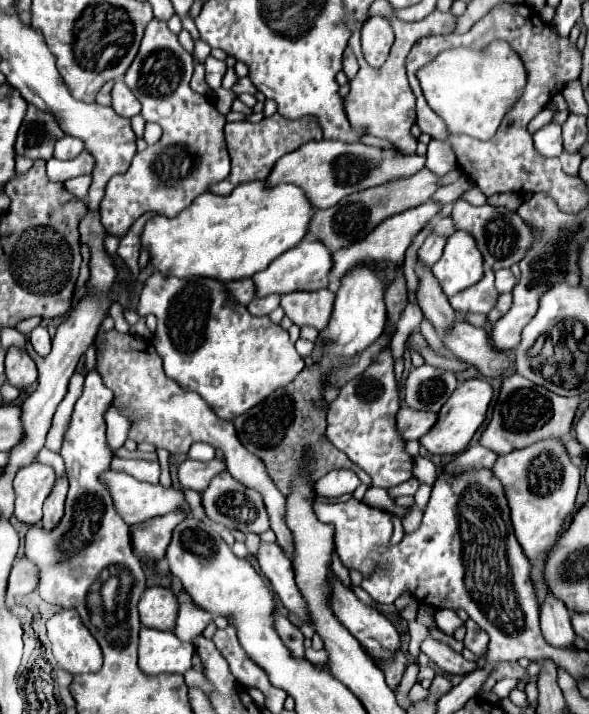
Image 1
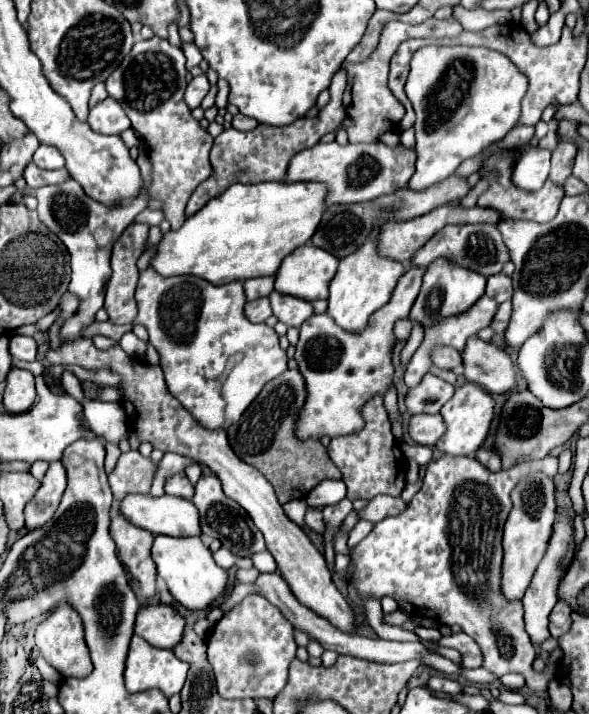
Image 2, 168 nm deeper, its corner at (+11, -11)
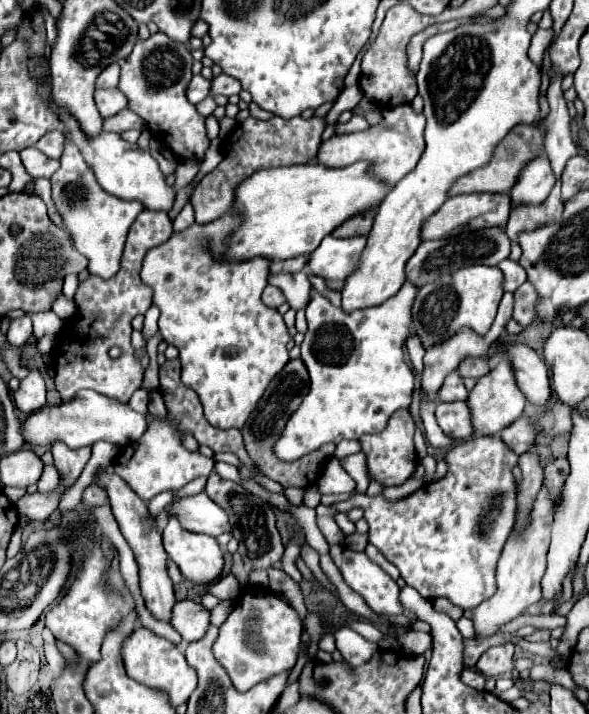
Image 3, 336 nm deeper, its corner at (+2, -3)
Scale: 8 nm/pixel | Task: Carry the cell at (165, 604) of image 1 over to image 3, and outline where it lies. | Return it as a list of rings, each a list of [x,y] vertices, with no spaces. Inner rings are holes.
[[[189,599],[177,601],[169,623],[183,637],[185,643],[191,643],[205,635],[209,627],[209,611],[203,605]]]

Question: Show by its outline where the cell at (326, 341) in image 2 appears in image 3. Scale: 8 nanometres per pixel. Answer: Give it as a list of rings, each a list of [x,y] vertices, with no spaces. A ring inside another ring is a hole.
[[[409,281],[389,301],[363,311],[345,313],[341,307],[331,305],[323,295],[313,293],[309,301],[309,329],[301,343],[301,359],[311,375],[311,387],[299,409],[289,417],[281,439],[275,445],[275,453],[283,461],[295,461],[309,451],[325,443],[339,443],[341,439],[359,439],[365,433],[377,433],[387,425],[387,419],[397,409],[411,405],[411,393],[415,375],[403,359],[403,343],[409,337],[411,307],[419,287]]]

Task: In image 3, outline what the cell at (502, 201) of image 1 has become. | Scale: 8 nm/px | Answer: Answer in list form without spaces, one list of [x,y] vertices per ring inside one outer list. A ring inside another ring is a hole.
[[[469,193],[469,195],[457,195],[457,197],[449,197],[421,227],[421,239],[443,239],[445,235],[457,231],[459,227],[469,229],[471,223],[477,221],[477,227],[505,227],[507,217],[511,211],[511,199],[503,193]],[[481,217],[481,223],[479,223]]]

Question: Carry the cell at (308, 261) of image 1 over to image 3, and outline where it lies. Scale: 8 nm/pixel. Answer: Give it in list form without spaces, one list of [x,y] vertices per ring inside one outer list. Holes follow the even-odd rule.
[[[327,235],[321,245],[309,255],[307,269],[311,275],[327,281],[343,281],[353,269],[365,247],[365,237],[337,239]]]

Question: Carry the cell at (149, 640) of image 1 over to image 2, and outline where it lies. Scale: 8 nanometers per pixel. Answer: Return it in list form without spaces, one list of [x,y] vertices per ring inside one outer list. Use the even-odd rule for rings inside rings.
[[[134,635],[130,641],[130,649],[128,649],[128,657],[126,657],[126,671],[124,671],[124,683],[126,689],[130,693],[138,693],[138,691],[146,691],[146,689],[160,689],[166,697],[172,697],[176,693],[180,693],[184,681],[186,681],[186,673],[188,673],[188,663],[180,661],[174,651],[170,649],[156,649],[150,643],[146,643],[142,637]]]

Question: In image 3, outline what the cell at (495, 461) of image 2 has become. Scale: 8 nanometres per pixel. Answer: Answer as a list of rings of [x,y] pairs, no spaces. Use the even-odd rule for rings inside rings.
[[[519,417],[515,423],[505,427],[505,431],[501,431],[501,439],[513,453],[521,455],[521,453],[529,451],[537,433],[539,433],[537,425],[531,417]]]

